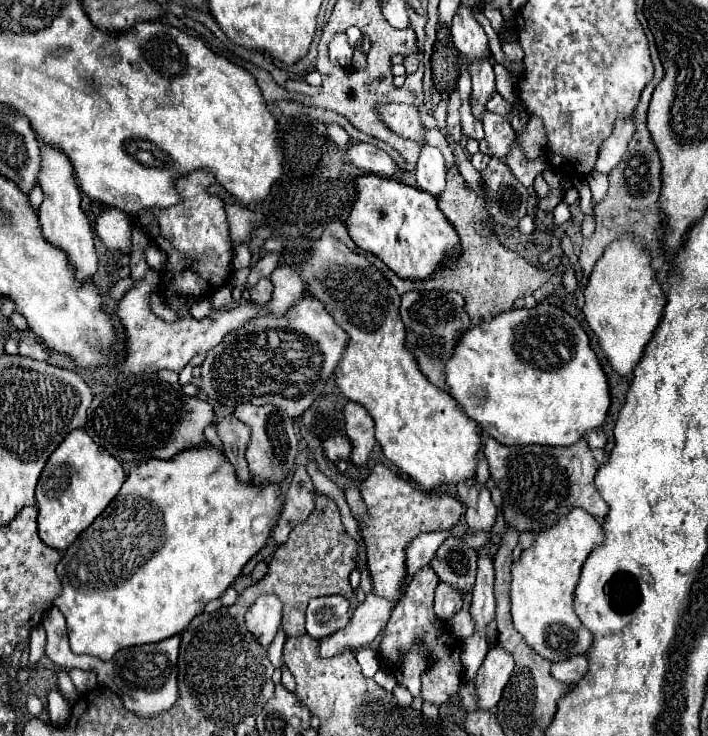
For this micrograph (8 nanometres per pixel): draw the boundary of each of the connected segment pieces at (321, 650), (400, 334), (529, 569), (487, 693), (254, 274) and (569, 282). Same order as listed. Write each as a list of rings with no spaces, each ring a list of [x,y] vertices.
[[[367,593],[365,601],[355,609],[347,629],[339,629],[339,633],[331,633],[331,637],[321,637],[317,655],[333,657],[343,651],[353,651],[365,647],[375,641],[375,637],[383,631],[391,617],[391,601],[377,597],[375,593]]]
[[[329,231],[313,241],[309,257],[301,263],[299,275],[307,287],[307,293],[319,299],[327,313],[341,325],[345,333],[349,333],[347,349],[343,349],[343,357],[335,367],[335,381],[339,391],[361,403],[375,421],[375,439],[379,441],[385,457],[397,465],[405,475],[409,475],[423,491],[433,491],[445,487],[447,483],[459,483],[475,475],[477,469],[477,451],[481,445],[479,427],[471,421],[461,405],[443,389],[435,387],[427,377],[423,377],[415,355],[405,347],[405,325],[399,317],[399,293],[397,289],[383,277],[383,273],[359,251],[351,251],[345,243],[333,237]]]
[[[569,509],[569,513],[563,515],[555,527],[543,529],[543,533],[535,535],[535,543],[521,553],[519,561],[513,563],[513,569],[511,569],[513,579],[511,579],[511,591],[509,591],[513,625],[523,635],[527,645],[537,655],[541,655],[549,661],[563,661],[563,659],[569,659],[579,653],[585,655],[587,649],[591,647],[593,635],[583,627],[583,623],[575,615],[573,593],[575,593],[575,585],[579,581],[579,573],[581,573],[581,567],[583,567],[587,555],[593,551],[595,545],[599,545],[601,539],[603,539],[603,531],[593,515],[589,515],[583,509]]]
[[[495,645],[485,655],[485,661],[479,667],[477,677],[473,681],[475,691],[477,691],[479,709],[487,711],[487,709],[491,709],[491,707],[495,707],[499,703],[503,687],[507,685],[507,679],[509,679],[513,667],[515,667],[513,657],[507,651],[499,649],[499,645]]]
[[[267,253],[265,257],[261,257],[259,259],[259,263],[251,269],[251,273],[249,273],[249,279],[247,279],[247,287],[253,287],[255,285],[255,281],[259,281],[261,277],[269,277],[271,275],[271,271],[279,265],[279,253]]]
[[[571,265],[567,267],[567,272],[563,275],[563,285],[568,294],[574,294],[578,288],[575,270]]]

